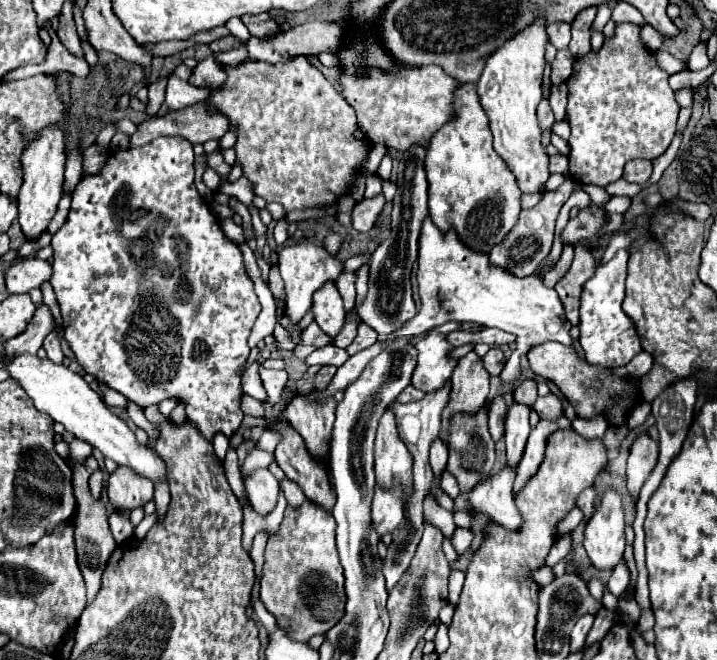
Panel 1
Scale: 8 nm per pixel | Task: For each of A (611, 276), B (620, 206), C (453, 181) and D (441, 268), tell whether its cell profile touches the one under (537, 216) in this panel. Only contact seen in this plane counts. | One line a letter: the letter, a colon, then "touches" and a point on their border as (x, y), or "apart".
A: apart
B: apart
C: touches (506, 233)
D: touches (506, 271)

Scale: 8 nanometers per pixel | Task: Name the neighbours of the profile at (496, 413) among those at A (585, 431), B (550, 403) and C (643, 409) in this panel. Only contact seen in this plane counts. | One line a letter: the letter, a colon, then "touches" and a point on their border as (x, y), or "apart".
A: apart
B: apart
C: apart

